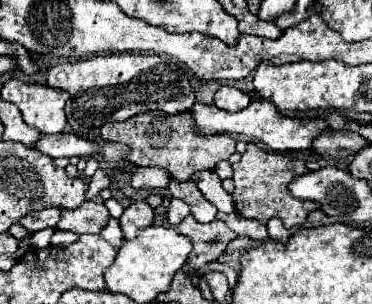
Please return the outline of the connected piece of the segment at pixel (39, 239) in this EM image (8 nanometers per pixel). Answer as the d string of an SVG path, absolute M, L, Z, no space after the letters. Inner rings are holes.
M48 227L48 229L42 229L42 231L34 233L34 235L30 237L30 239L32 239L32 245L34 245L34 247L48 247L54 231L56 231L56 229L50 229L50 227Z

